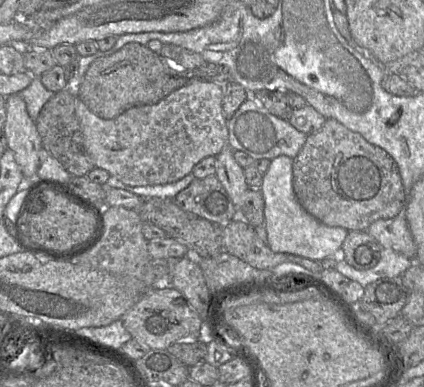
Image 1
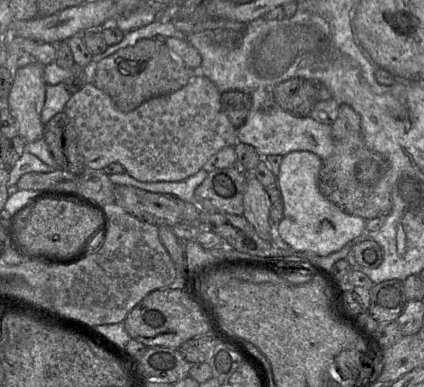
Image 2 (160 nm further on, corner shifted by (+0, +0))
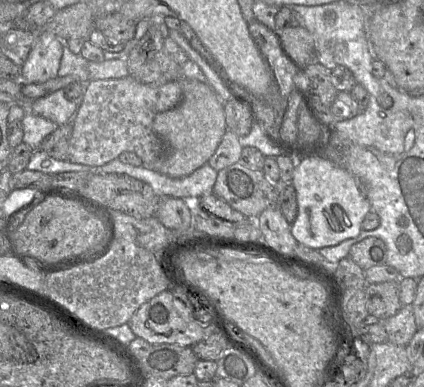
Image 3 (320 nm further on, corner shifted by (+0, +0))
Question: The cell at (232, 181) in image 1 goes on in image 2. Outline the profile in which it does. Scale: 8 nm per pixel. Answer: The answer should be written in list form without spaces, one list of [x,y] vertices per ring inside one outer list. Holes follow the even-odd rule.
[[[253,171],[247,173],[243,203],[243,216],[260,237],[271,240],[270,199],[267,189],[255,178]]]

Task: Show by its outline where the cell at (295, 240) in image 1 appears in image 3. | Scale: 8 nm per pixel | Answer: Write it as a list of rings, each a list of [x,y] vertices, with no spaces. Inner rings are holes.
[[[311,156],[296,160],[291,184],[296,190],[298,204],[298,214],[291,224],[291,232],[298,243],[320,249],[337,245],[345,239],[359,235],[362,230],[362,221],[371,211],[371,205],[361,190],[361,184],[348,170],[327,157]]]

